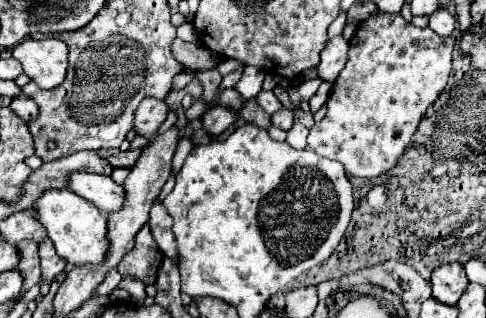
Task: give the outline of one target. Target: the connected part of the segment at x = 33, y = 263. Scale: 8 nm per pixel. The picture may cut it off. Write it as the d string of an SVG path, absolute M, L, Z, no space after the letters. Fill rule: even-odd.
M19 243L17 245L19 251L19 273L23 275L23 289L21 295L17 297L17 301L21 301L21 297L39 281L41 277L41 267L39 267L39 247L37 243Z

